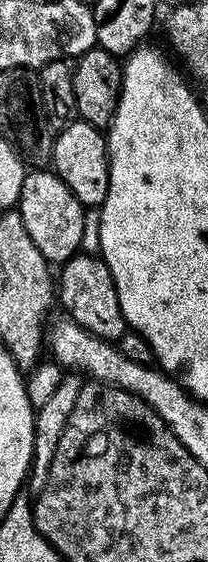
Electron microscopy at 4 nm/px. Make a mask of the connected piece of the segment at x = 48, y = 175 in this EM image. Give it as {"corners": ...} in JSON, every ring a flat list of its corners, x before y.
{"corners":[[33,168,26,173,21,185,19,209,23,216,23,228,27,228,27,236,35,240,35,248,43,252,45,259,51,264,64,264,81,250,83,240,83,224,86,207,63,184,59,175,49,168]]}

